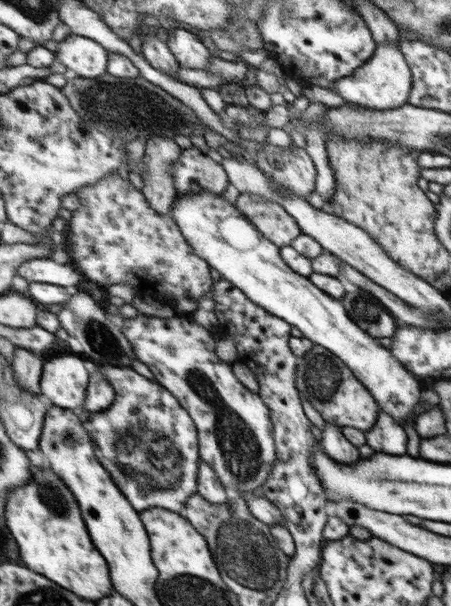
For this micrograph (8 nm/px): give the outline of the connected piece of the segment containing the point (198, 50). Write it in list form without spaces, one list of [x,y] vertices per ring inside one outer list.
[[[168,29],[167,49],[169,49],[179,65],[184,67],[208,70],[212,54],[192,30]]]

